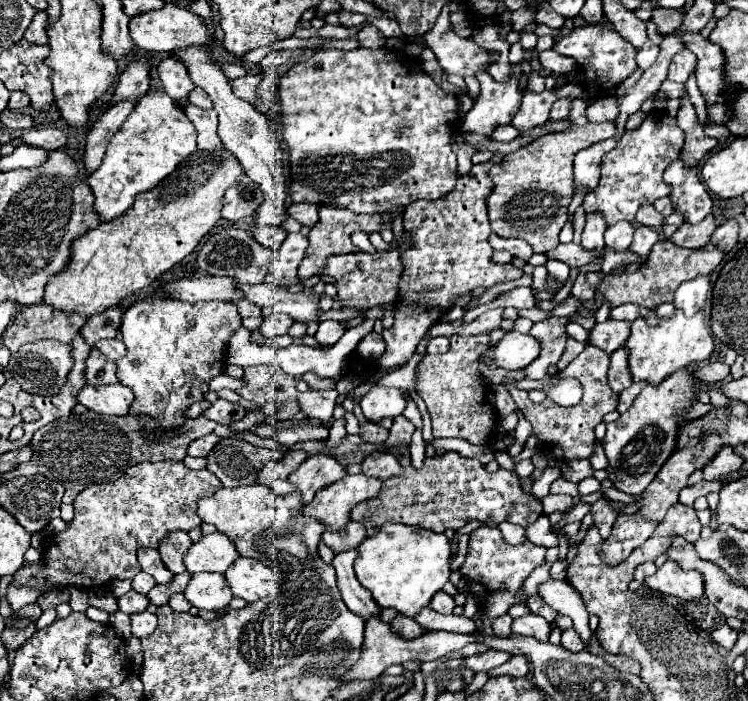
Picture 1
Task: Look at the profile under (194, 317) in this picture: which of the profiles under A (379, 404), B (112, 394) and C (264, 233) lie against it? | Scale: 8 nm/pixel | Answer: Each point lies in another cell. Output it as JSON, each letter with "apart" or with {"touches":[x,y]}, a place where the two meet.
{"A":"apart","B":{"touches":[132,391]},"C":"apart"}

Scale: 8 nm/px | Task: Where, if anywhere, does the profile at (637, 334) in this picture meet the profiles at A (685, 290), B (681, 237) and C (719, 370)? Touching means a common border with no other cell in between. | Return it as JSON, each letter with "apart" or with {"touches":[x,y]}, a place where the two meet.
{"A":{"touches":[684,314]},"B":"apart","C":{"touches":[700,363]}}

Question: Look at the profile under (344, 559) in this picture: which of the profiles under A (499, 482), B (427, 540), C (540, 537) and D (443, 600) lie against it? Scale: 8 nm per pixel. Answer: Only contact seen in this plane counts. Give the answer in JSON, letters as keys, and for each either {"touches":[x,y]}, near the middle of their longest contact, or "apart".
{"A":"apart","B":{"touches":[361,583]},"C":"apart","D":"apart"}

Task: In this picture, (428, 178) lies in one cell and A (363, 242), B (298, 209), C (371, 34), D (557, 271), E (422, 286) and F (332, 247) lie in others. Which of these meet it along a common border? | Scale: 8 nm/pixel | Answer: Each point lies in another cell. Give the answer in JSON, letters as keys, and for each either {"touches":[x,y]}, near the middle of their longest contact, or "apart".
{"A":"apart","B":{"touches":[305,201]},"C":{"touches":[371,48]},"D":"apart","E":{"touches":[437,199]},"F":{"touches":[351,209]}}

